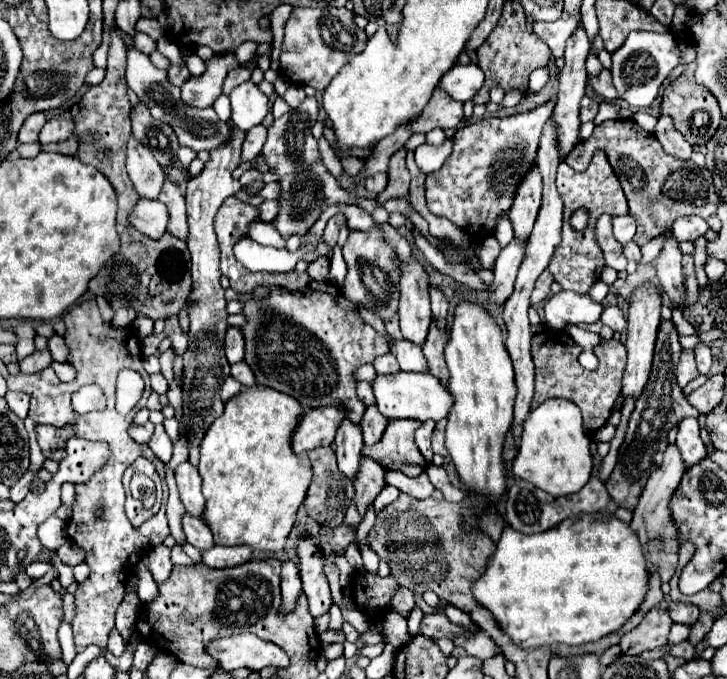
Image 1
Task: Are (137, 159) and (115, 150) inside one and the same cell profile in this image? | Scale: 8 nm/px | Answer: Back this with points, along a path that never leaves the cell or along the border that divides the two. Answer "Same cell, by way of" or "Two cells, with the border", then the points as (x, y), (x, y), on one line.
Two cells, with the border (132, 134), (127, 144), (126, 169), (141, 198)

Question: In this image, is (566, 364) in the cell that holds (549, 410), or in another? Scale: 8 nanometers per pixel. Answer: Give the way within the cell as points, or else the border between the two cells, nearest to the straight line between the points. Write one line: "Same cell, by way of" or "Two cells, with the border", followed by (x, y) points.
Two cells, with the border (531, 409), (539, 407), (548, 399), (560, 398), (571, 401), (580, 408), (584, 431), (592, 437)

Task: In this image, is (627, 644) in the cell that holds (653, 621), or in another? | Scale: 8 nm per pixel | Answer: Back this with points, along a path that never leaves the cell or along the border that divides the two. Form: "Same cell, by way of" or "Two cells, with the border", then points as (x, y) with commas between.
Same cell, by way of (627, 643)

